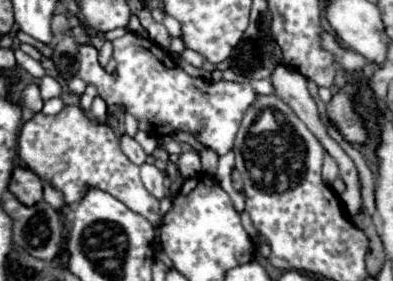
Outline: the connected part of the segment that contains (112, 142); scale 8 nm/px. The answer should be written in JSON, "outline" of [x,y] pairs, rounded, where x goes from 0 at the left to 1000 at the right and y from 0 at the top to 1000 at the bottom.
{"outline":[[[165,374],[145,409],[89,402],[84,423],[53,452],[48,559],[79,609],[160,694],[165,730],[201,722],[221,673],[257,673],[318,722],[333,751],[364,765],[394,808],[410,801],[405,708],[394,708],[359,651],[354,587],[323,566],[303,523],[303,488],[272,438],[232,423],[196,374]]]}

